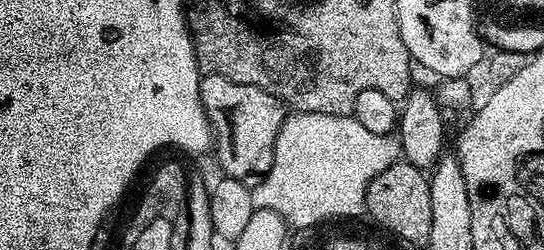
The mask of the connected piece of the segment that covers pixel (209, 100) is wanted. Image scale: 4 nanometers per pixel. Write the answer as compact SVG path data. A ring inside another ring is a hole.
M203 74L199 77L201 106L211 124L213 153L219 159L226 175L233 180L246 181L247 176L262 178L273 166L273 150L277 134L285 119L285 105L273 94L257 86L245 86L221 78L221 74Z

